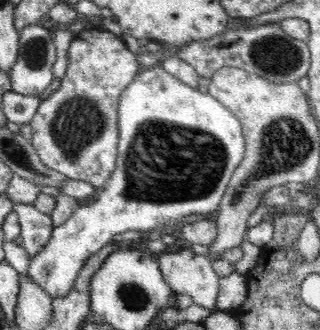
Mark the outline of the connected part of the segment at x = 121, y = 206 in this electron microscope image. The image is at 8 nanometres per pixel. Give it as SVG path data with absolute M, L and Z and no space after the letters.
M161 65L146 68L136 75L120 94L117 112L119 143L116 168L106 186L99 191L96 201L81 205L66 223L53 227L50 241L36 255L30 256L26 277L53 297L68 295L88 257L104 245L111 244L116 235L128 231L141 231L143 236L156 230L165 233L166 227L184 221L181 218L185 216L216 213L234 171L245 158L246 139L240 120L204 89L182 83Z

